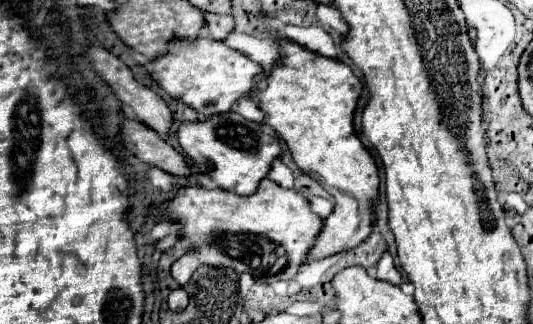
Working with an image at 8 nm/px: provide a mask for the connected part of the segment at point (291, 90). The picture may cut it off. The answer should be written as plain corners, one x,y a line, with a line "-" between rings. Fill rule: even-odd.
280,40
280,44
282,44
282,50
286,52
286,56
280,60
280,64
276,68
272,68
266,74
268,88
264,92
258,92
260,110
264,110
268,116
266,124
276,128
278,136
288,144
298,168
304,174
312,176
336,200
334,212
324,220
324,228
322,228
320,236
316,238
316,244
310,252
308,262
312,262
312,260
322,260
322,258
332,256
342,250
350,250
350,248
362,244
370,236
372,222
374,222
374,204
378,200
380,176
378,176
378,166
376,166
372,154
364,148
364,144
356,136
354,122
352,122
356,104
362,94
362,82
340,60
328,60
320,54
300,48
298,44
294,44
290,40

